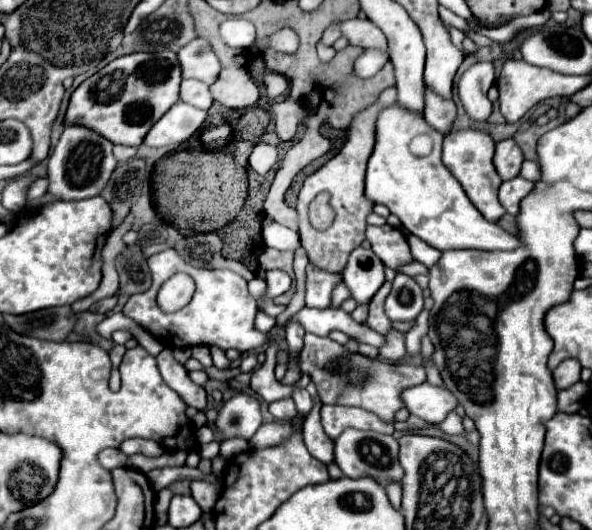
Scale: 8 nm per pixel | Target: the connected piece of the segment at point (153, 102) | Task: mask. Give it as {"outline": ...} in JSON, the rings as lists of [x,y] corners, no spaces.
{"outline":[[[170,50],[152,54],[138,52],[116,58],[72,92],[64,124],[86,126],[96,134],[102,134],[102,138],[108,138],[112,144],[138,148],[152,124],[178,102],[180,82],[180,64]]]}

